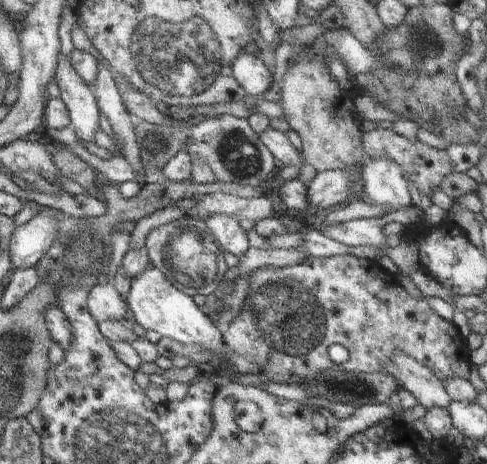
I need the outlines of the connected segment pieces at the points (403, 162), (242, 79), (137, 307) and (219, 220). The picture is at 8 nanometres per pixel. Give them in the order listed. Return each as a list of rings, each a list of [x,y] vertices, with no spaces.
[[[373,129],[361,132],[361,148],[366,158],[389,158],[407,174],[407,180],[425,195],[430,194],[439,186],[439,182],[452,171],[449,158],[444,150],[437,150],[421,141],[409,142],[390,129]]]
[[[241,53],[232,63],[233,78],[243,88],[247,95],[261,97],[269,89],[272,75],[265,64],[249,53]]]
[[[148,267],[143,274],[132,279],[127,302],[134,313],[136,322],[146,330],[154,330],[161,337],[167,337],[189,346],[199,346],[205,352],[219,356],[223,354],[221,330],[216,329],[206,315],[181,290],[177,290],[161,270]]]
[[[209,214],[203,224],[211,231],[223,251],[241,257],[250,247],[250,236],[240,226],[239,221],[227,214]]]

